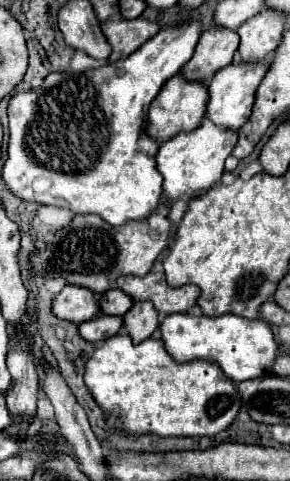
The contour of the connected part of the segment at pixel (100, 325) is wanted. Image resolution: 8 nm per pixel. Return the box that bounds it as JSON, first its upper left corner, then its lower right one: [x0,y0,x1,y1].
[78,314,122,342]

